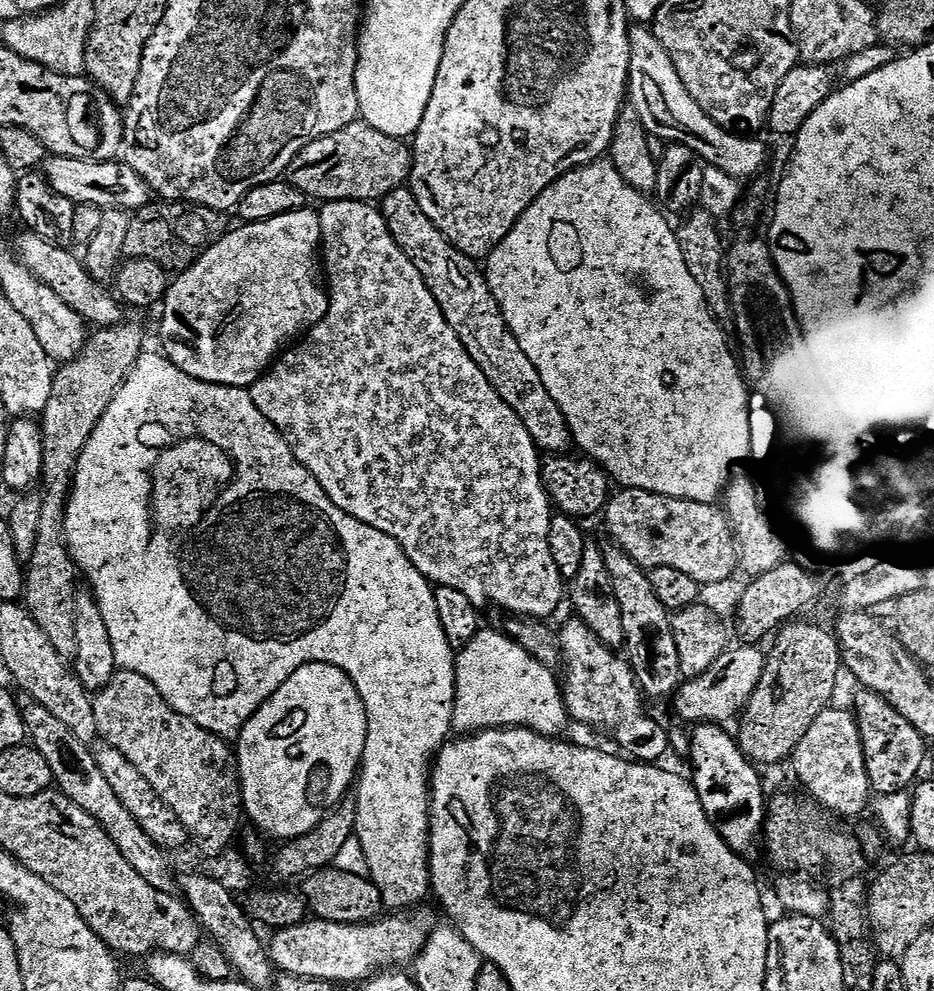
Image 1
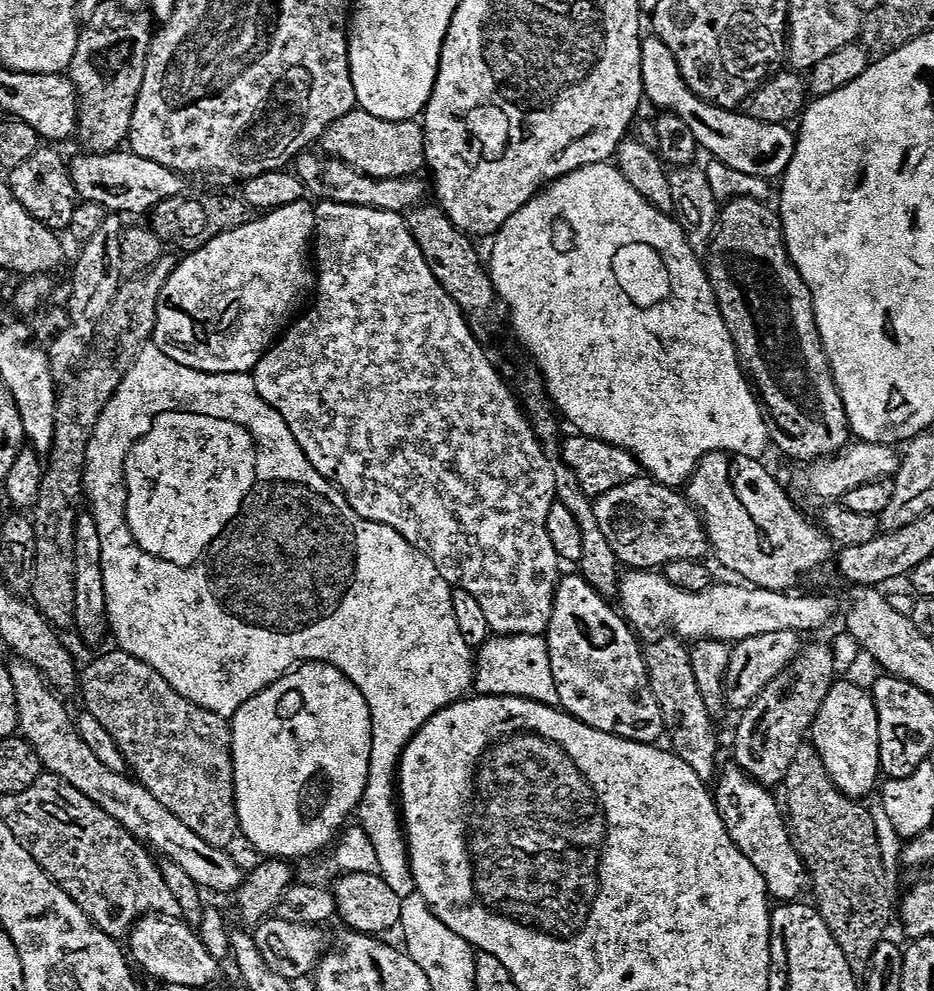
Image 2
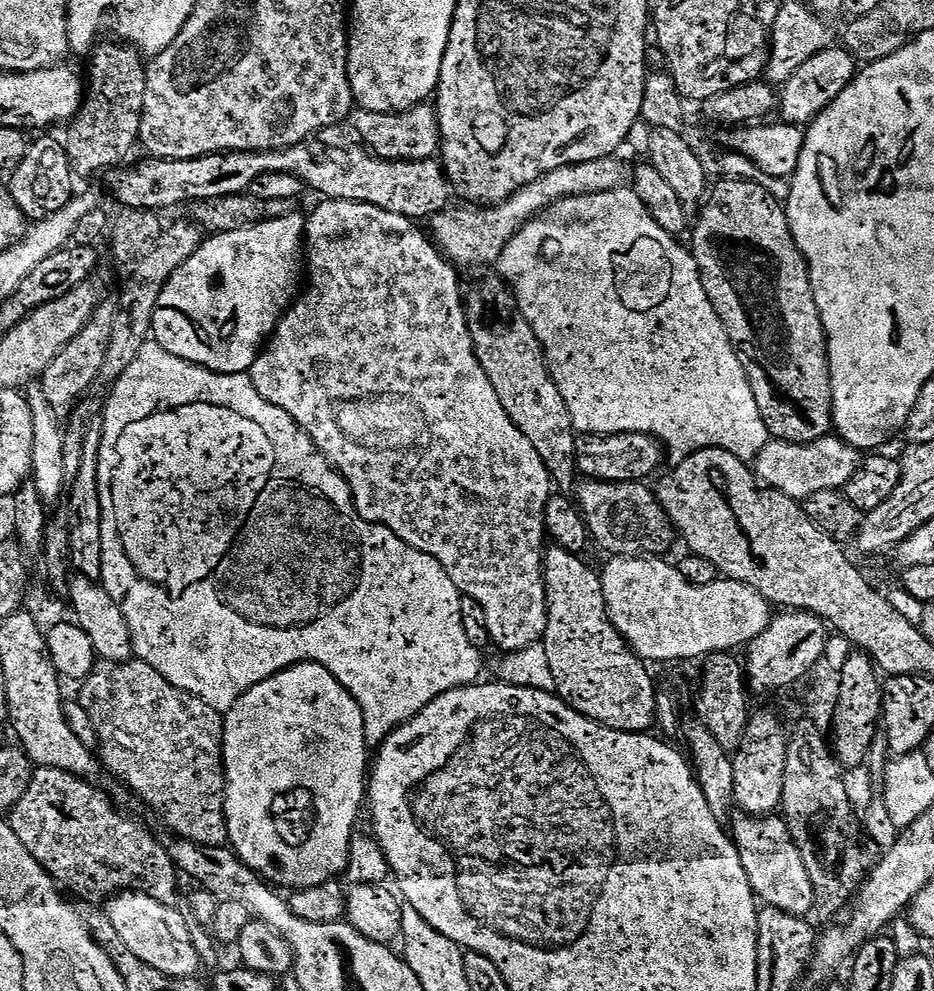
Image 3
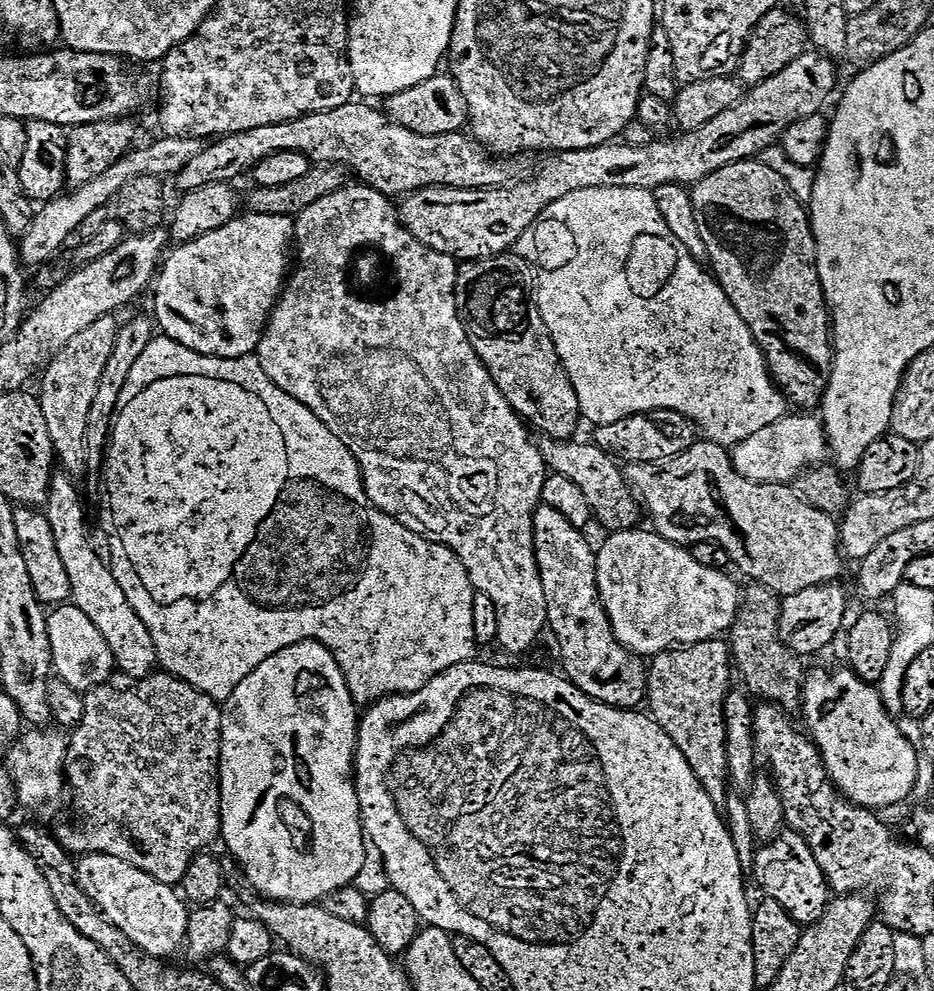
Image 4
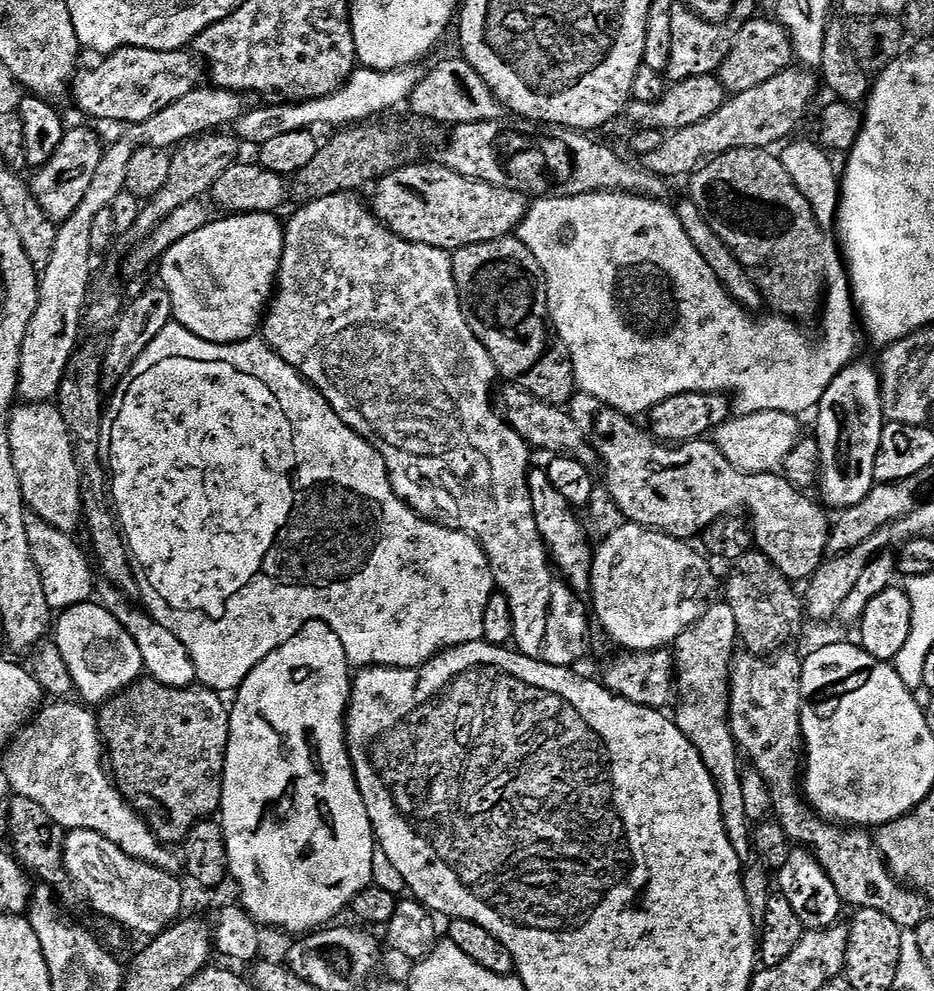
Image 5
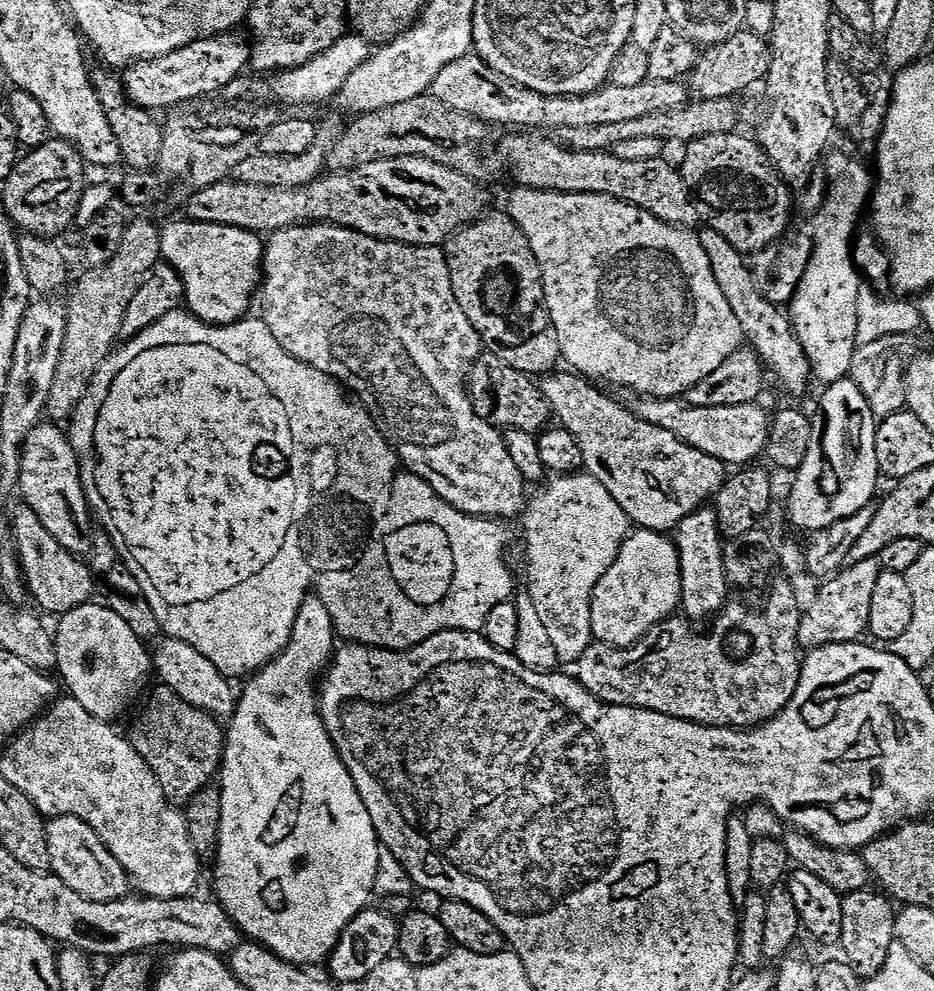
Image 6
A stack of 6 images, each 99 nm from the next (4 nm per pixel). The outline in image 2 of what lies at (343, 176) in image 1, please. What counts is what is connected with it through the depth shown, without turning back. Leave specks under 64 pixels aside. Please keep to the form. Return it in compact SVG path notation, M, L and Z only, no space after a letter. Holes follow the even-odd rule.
M354 110L338 122L334 122L322 137L323 151L329 157L341 160L343 164L349 164L357 172L364 176L373 176L376 180L399 180L413 177L419 168L425 167L424 163L424 126L419 119L390 122L386 118L374 118L374 114Z

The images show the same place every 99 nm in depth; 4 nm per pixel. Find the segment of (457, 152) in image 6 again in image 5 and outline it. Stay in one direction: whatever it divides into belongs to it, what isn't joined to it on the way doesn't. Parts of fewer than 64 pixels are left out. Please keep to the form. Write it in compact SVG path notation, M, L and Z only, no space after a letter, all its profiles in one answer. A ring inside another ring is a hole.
M419 118L407 119L364 122L359 126L348 126L337 131L340 133L330 137L328 141L325 139L318 154L314 154L314 159L291 177L291 199L296 199L295 203L303 206L318 202L318 198L330 198L343 192L355 193L360 190L356 188L367 189L386 173L413 163L417 159L416 152L424 148L424 140L434 139L437 129Z

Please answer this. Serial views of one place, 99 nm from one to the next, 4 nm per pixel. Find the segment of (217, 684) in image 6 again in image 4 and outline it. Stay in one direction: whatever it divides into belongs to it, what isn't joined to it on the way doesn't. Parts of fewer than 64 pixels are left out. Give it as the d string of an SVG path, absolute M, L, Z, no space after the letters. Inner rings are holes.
M60 470L53 475L52 485L48 491L46 515L50 522L50 530L54 530L54 542L58 545L58 554L66 565L66 574L70 574L72 590L71 603L86 614L102 630L102 636L110 646L116 658L117 669L123 675L134 678L151 676L158 664L156 643L142 618L138 618L138 610L130 606L122 586L118 586L118 578L114 578L111 567L96 553L92 545L92 536L88 533L88 512L80 501L77 481L67 472Z

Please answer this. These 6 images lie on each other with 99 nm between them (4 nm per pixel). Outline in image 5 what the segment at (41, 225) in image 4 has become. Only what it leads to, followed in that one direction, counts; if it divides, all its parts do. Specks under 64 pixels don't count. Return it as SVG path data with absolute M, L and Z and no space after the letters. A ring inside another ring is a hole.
M363 66L357 67L356 71L353 72L352 77L350 77L349 80L345 82L345 84L342 85L341 88L337 90L337 92L332 92L328 96L323 96L322 98L316 98L314 100L306 100L306 101L301 101L301 102L280 102L284 104L268 104L265 106L265 108L252 108L249 107L238 119L236 120L236 123L234 125L234 132L237 137L243 143L245 144L253 144L253 146L259 146L261 144L265 144L266 142L270 142L274 138L278 138L281 136L281 134L294 134L295 132L302 132L305 130L316 130L319 129L319 124L340 124L336 126L356 126L359 125L361 122L368 122L371 121L373 118L380 118L383 117L385 114L383 112L388 112L391 110L391 108L396 108L399 106L399 104L403 105L405 101L407 101L408 97L411 96L412 91L414 90L414 86L420 81L421 73L417 71L415 67L409 66L406 68L396 68L392 72L376 72L372 68L365 68Z

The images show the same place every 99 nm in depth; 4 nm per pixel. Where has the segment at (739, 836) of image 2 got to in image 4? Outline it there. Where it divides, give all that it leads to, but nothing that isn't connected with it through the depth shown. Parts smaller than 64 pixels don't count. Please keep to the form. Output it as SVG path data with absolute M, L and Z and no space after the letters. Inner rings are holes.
M785 830L774 840L767 841L756 853L756 880L763 895L776 900L794 918L796 923L807 926L818 922L830 903L828 880L822 874L822 866L814 858L810 846L797 833Z

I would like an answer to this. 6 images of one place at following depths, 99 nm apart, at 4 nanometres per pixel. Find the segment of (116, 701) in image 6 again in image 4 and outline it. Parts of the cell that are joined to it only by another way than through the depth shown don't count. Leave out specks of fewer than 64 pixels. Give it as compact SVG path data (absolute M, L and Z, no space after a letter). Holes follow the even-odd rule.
M69 602L59 605L49 615L48 633L55 675L65 680L74 690L88 692L94 686L106 682L117 671L116 658L106 638L102 636L102 630L98 630L98 626L94 626L94 622L86 618L86 614L78 610L75 604Z

